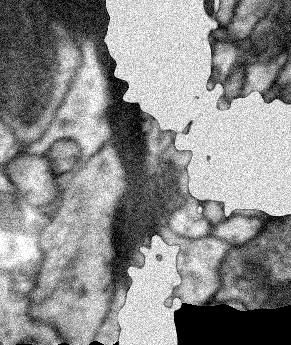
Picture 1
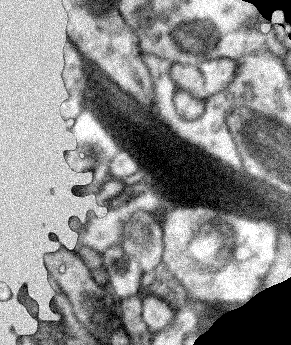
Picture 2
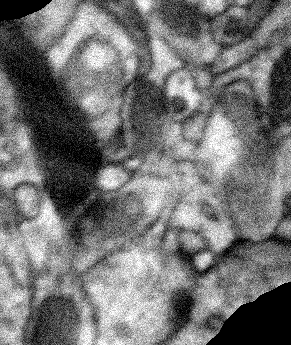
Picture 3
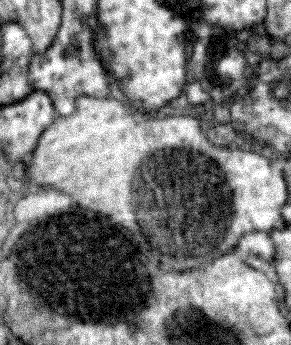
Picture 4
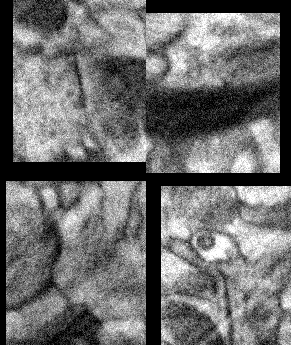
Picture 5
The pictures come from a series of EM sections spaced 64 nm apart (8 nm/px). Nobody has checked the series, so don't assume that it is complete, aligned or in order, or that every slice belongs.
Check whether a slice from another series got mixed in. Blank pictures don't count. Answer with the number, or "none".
4

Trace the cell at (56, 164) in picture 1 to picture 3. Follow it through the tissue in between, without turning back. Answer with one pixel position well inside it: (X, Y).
(26, 198)

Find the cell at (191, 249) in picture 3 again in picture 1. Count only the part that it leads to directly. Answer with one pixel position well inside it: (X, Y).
(215, 212)

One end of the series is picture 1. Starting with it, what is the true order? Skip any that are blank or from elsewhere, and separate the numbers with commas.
1, 2, 5, 3

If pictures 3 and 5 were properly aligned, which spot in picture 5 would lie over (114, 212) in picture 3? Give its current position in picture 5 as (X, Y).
(118, 110)

